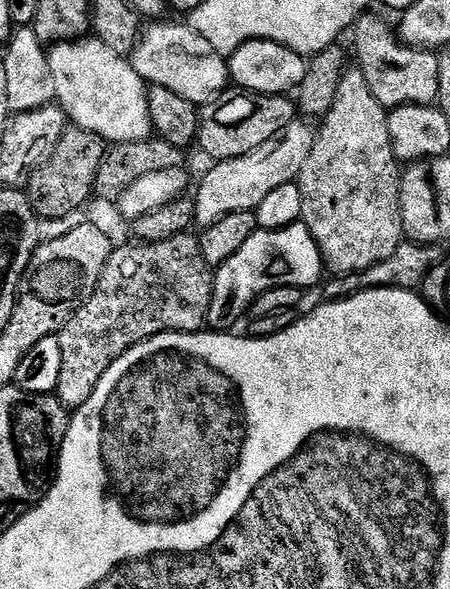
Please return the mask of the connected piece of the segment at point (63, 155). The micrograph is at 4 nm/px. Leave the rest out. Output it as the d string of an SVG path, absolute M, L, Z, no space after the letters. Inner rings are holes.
M66 138L62 140L60 150L52 153L28 177L27 195L29 205L42 221L45 219L48 222L54 222L57 219L64 218L65 215L78 211L82 207L81 203L88 198L89 188L91 192L91 185L94 183L97 174L97 164L95 162L100 161L107 151L107 148L99 148L99 146L107 146L106 141L98 138L94 144L82 144L80 139ZM79 150L82 151L82 156L77 153Z

